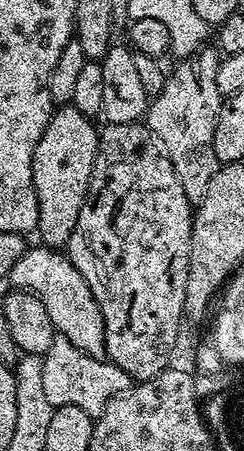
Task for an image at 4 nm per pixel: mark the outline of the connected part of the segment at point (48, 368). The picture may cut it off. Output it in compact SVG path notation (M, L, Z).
M61 336L55 337L52 348L43 357L43 382L47 400L54 408L75 406L91 416L101 414L113 398L125 394L132 386L132 379L113 362L93 358Z

